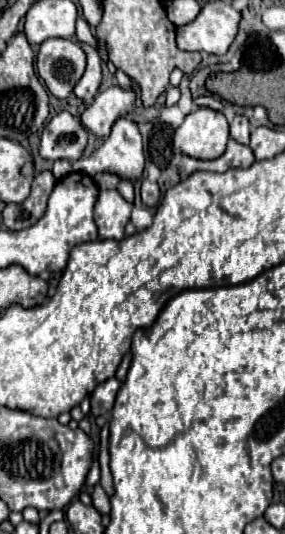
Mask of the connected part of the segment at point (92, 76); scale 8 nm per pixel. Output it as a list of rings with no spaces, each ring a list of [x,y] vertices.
[[[78,42],[78,44],[80,44],[80,48],[86,52],[88,64],[86,64],[84,76],[82,76],[80,82],[74,86],[74,94],[76,94],[82,102],[90,104],[90,102],[94,100],[94,96],[96,96],[96,92],[98,92],[98,86],[100,86],[100,80],[102,80],[102,60],[100,60],[96,48],[92,48],[92,46],[84,44],[84,42]]]

